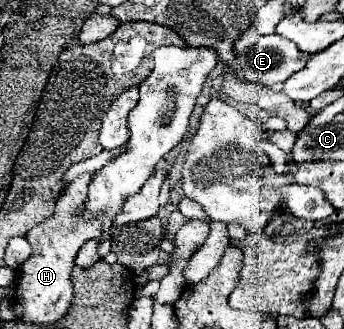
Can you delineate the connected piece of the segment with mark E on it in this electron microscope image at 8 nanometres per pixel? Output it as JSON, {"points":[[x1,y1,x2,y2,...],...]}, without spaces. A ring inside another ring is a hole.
{"points":[[254,24,238,34,234,40,234,54,238,56,238,64,242,64,242,74,248,82,258,82,268,88,286,82,294,72,302,70,302,66,310,60,310,56,302,54,294,42,278,36,278,34,260,34]]}

